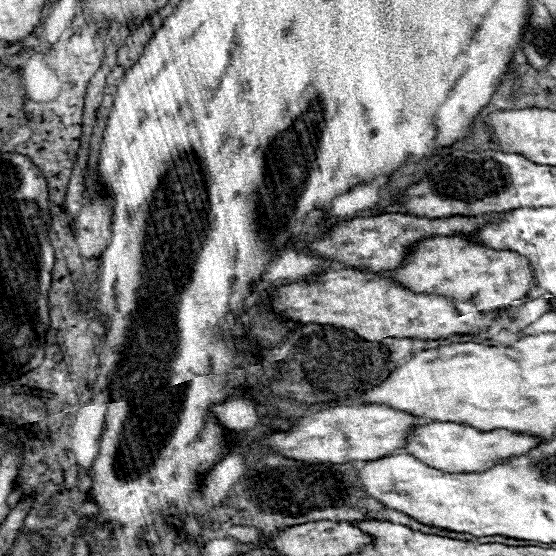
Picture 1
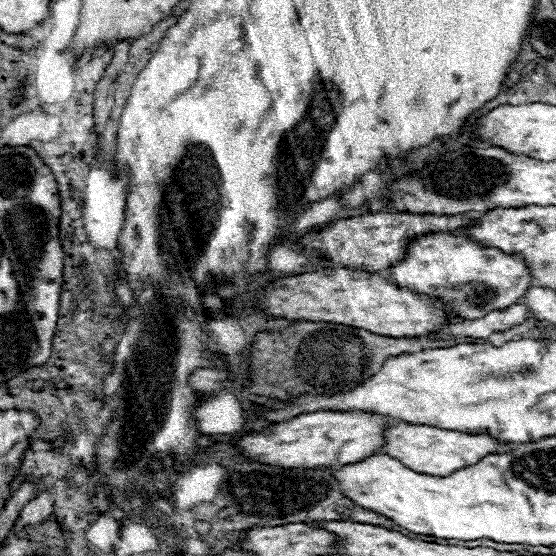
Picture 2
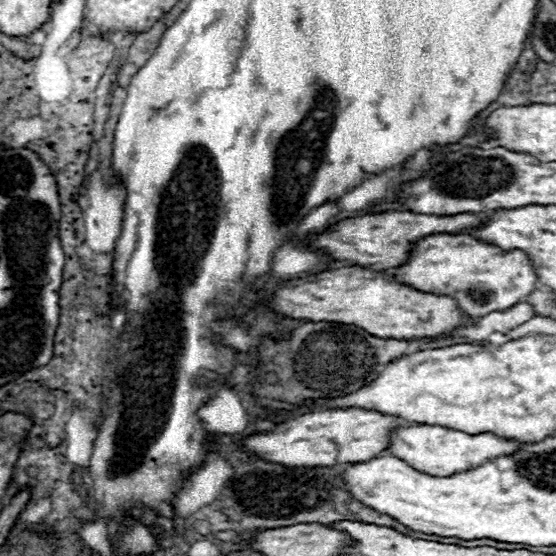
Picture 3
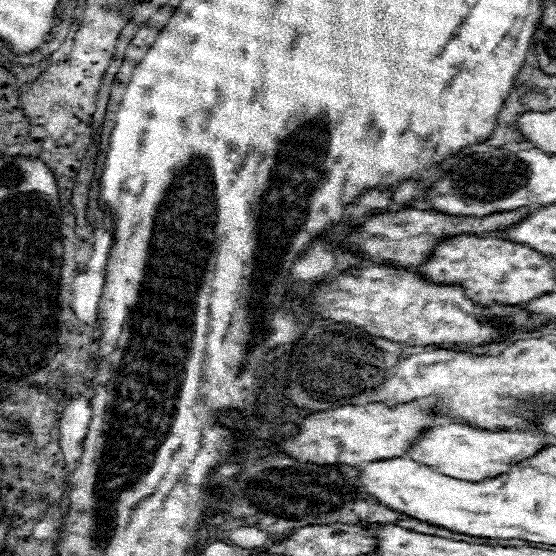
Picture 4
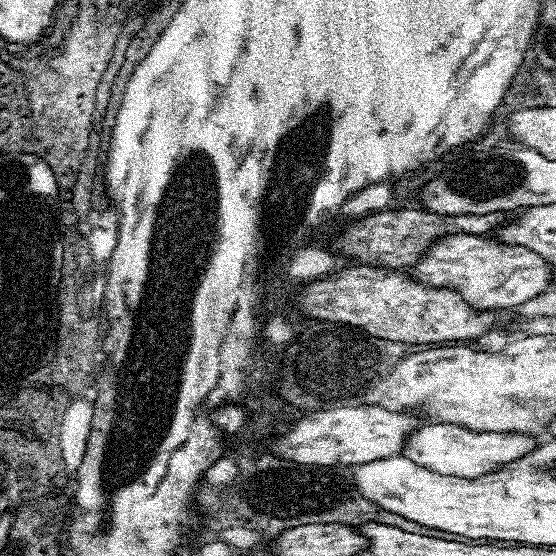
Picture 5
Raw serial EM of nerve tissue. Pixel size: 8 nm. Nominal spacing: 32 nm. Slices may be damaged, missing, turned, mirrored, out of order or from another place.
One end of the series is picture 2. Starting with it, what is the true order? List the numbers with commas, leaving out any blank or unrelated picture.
2, 3, 1, 5, 4

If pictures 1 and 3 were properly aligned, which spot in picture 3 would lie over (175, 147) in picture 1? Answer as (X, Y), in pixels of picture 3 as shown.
(185, 144)

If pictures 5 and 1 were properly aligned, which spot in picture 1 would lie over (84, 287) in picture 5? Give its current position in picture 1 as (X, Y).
(74, 290)

